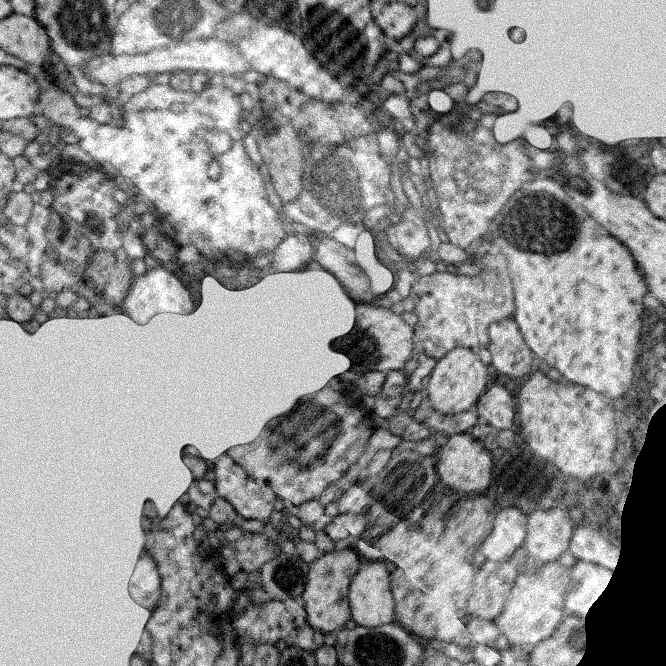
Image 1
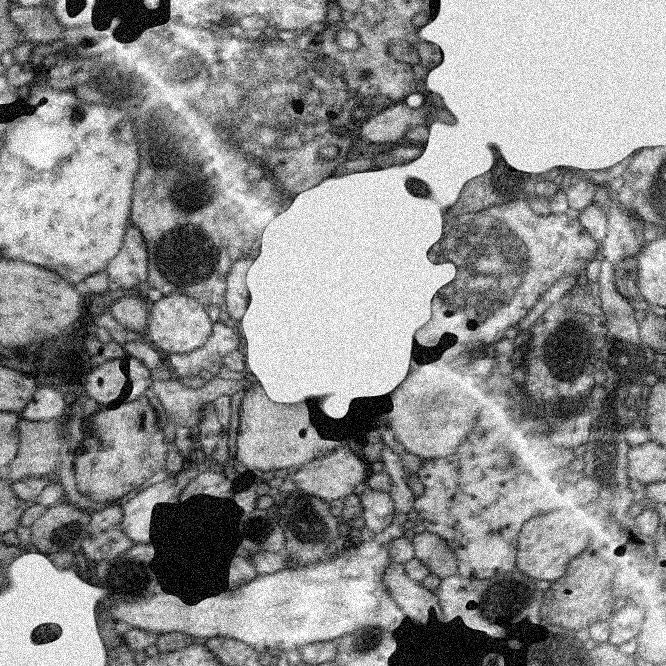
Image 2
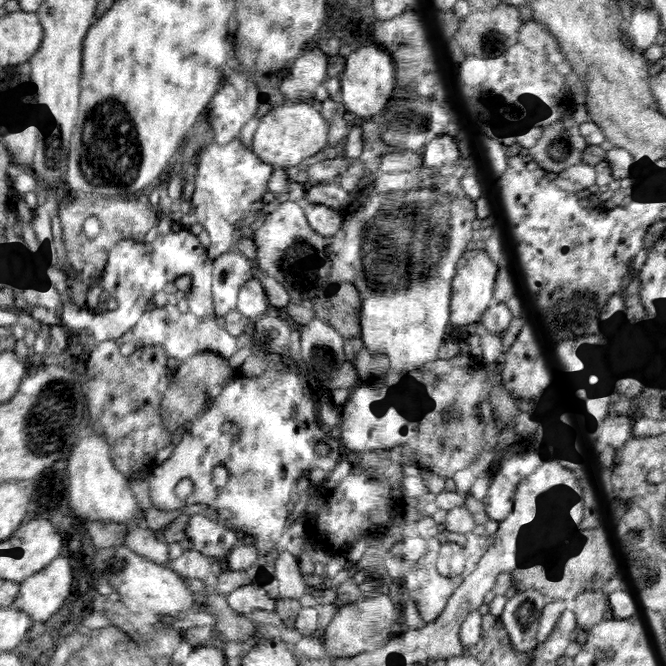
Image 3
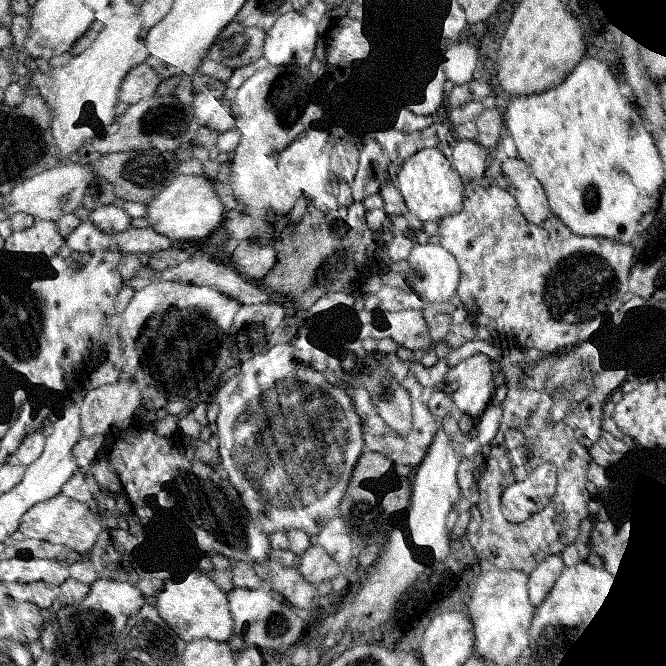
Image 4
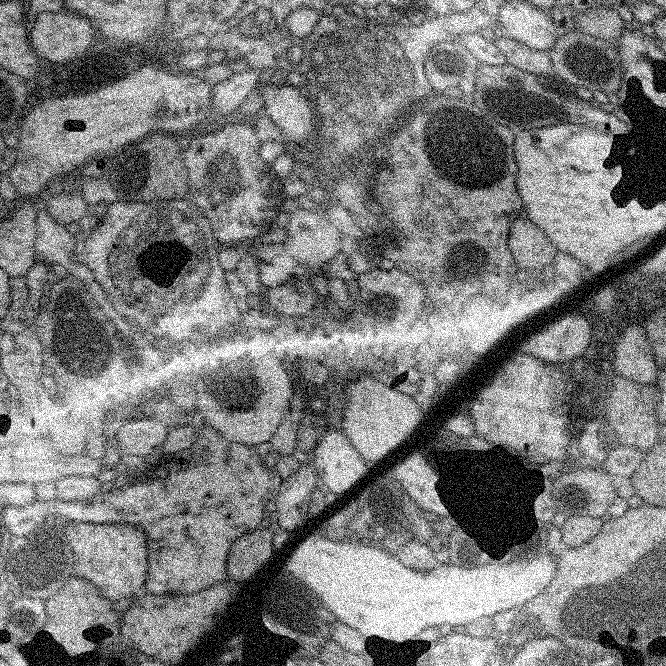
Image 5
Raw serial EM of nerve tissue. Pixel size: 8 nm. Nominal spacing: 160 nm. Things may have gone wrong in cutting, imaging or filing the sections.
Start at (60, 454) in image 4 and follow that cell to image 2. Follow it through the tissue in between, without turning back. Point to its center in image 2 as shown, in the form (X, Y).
(649, 463)

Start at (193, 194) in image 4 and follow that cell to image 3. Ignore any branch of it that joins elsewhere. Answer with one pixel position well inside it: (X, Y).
(473, 292)

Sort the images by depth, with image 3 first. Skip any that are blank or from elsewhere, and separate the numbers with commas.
3, 1, 2, 5, 4

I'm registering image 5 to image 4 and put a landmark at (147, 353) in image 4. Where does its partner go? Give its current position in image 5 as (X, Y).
(228, 407)

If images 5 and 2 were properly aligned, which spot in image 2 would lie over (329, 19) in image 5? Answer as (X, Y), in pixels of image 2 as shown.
(320, 42)

